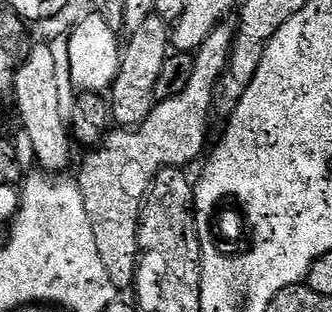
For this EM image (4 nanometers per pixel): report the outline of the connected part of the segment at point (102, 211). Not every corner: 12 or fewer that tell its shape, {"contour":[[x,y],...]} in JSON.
{"contour":[[233,25],[193,55],[186,88],[109,131],[78,183],[117,290],[140,258],[152,180],[205,155]]}

